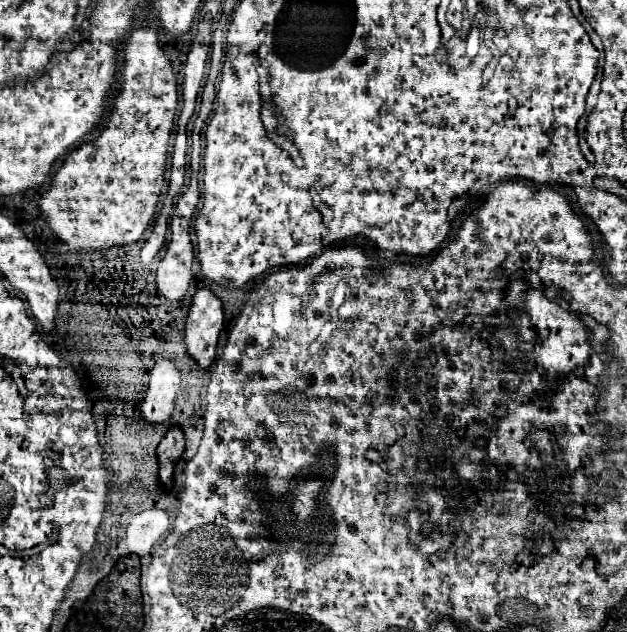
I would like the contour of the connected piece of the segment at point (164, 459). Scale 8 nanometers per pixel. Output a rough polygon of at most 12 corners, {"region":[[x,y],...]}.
{"region":[[170,425],[158,445],[160,483],[170,489],[176,461],[186,449],[184,431]]}

